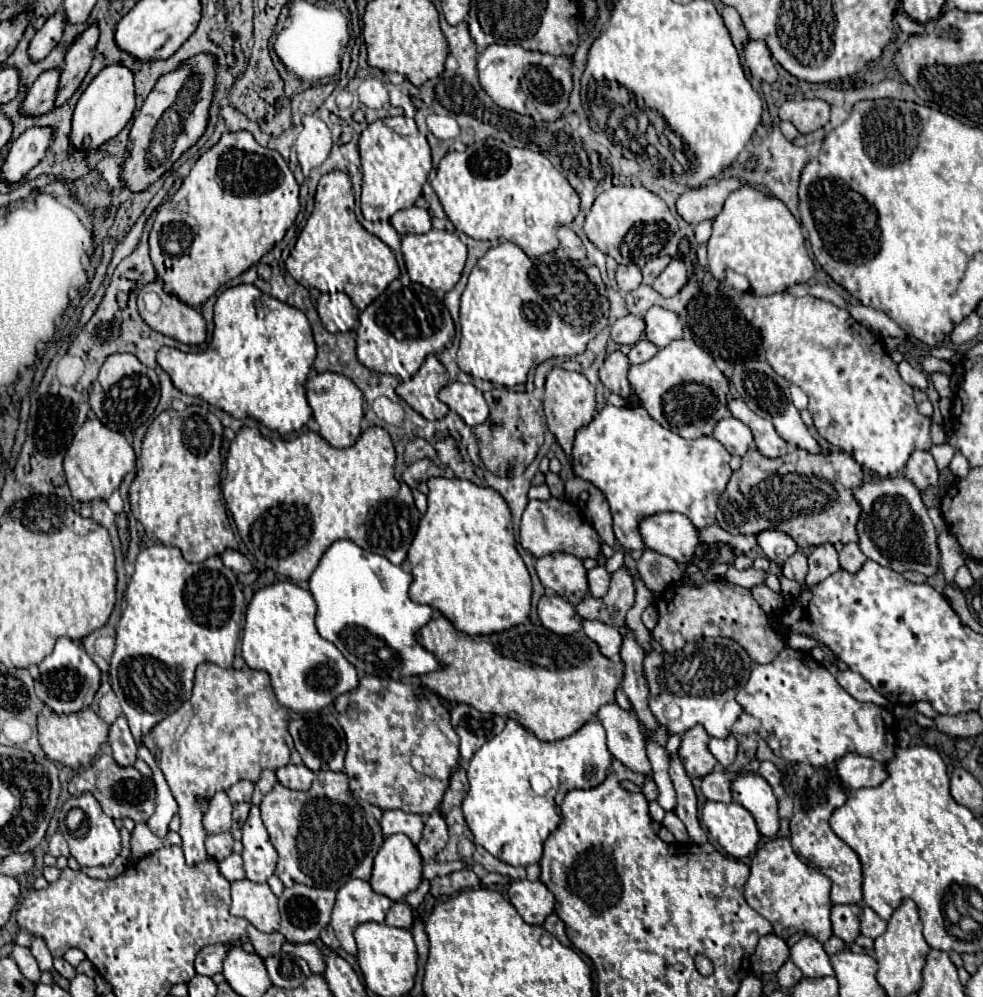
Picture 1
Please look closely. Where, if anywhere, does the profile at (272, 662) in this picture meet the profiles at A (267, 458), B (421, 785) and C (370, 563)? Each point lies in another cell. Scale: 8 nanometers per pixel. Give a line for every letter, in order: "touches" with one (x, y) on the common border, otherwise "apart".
A: touches (295, 582)
B: touches (345, 692)
C: touches (322, 636)

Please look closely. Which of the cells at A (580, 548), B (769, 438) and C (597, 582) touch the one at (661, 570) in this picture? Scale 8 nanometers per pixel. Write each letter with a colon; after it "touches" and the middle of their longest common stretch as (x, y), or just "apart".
A: apart
B: apart
C: apart

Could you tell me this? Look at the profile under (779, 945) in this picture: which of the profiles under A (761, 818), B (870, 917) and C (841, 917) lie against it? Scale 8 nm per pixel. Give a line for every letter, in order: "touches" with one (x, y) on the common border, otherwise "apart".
A: apart
B: apart
C: apart

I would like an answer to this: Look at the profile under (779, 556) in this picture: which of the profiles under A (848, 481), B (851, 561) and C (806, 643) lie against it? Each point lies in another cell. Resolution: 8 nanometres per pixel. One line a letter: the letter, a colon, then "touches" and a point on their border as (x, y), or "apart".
A: touches (783, 531)
B: apart
C: apart

